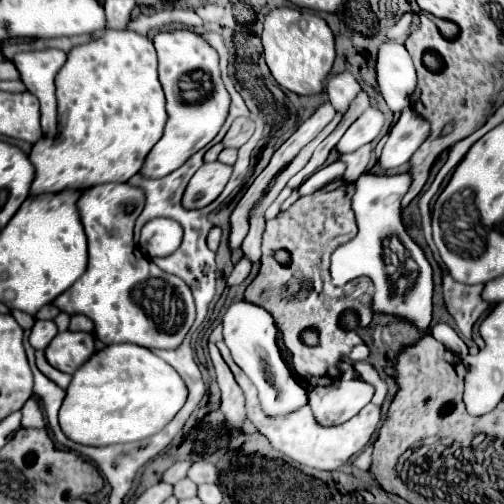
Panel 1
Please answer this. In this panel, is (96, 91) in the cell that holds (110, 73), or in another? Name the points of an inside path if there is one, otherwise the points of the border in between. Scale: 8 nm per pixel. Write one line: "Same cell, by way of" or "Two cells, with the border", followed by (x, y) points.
Same cell, by way of (104, 82)

